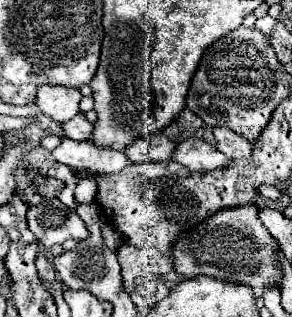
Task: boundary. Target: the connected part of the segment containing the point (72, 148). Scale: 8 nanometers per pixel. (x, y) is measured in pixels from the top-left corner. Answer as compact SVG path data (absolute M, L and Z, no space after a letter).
M63 138L61 144L51 152L59 164L67 164L73 172L97 172L97 174L119 174L127 164L127 156L117 150L99 150L91 142L73 142Z

